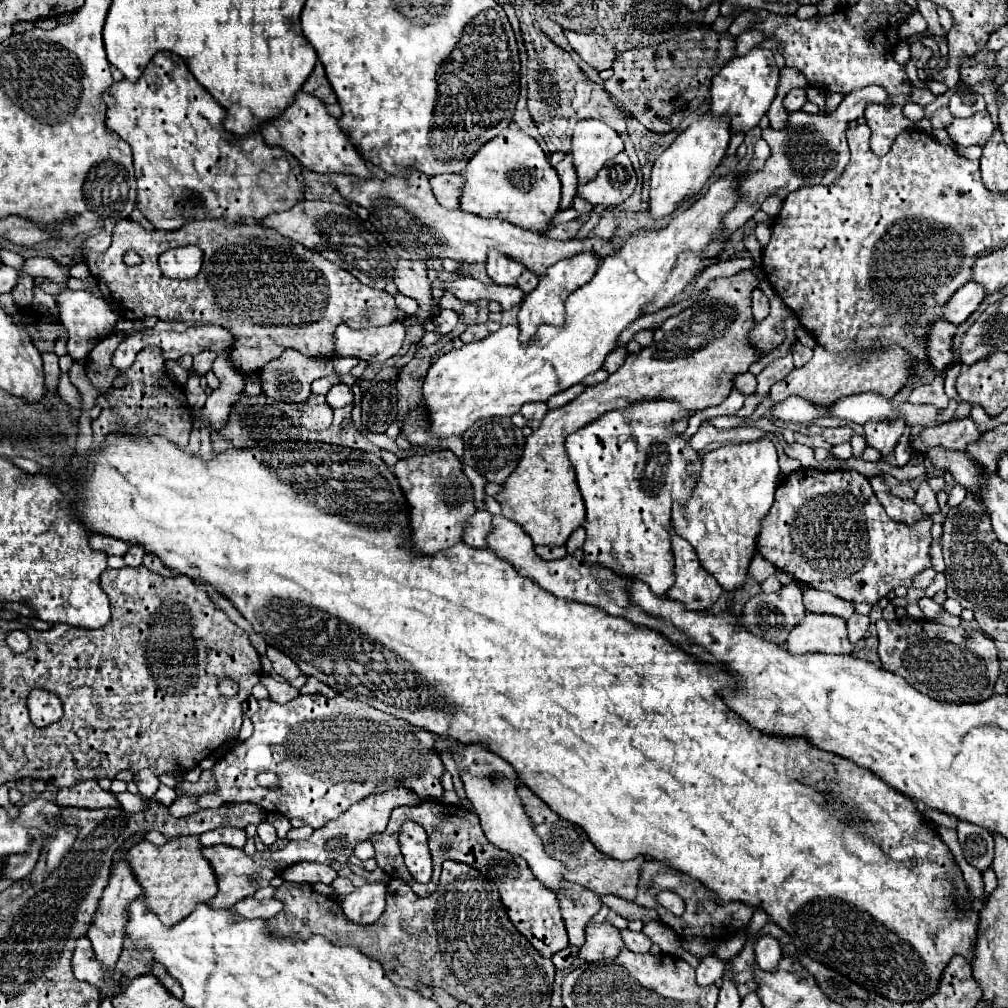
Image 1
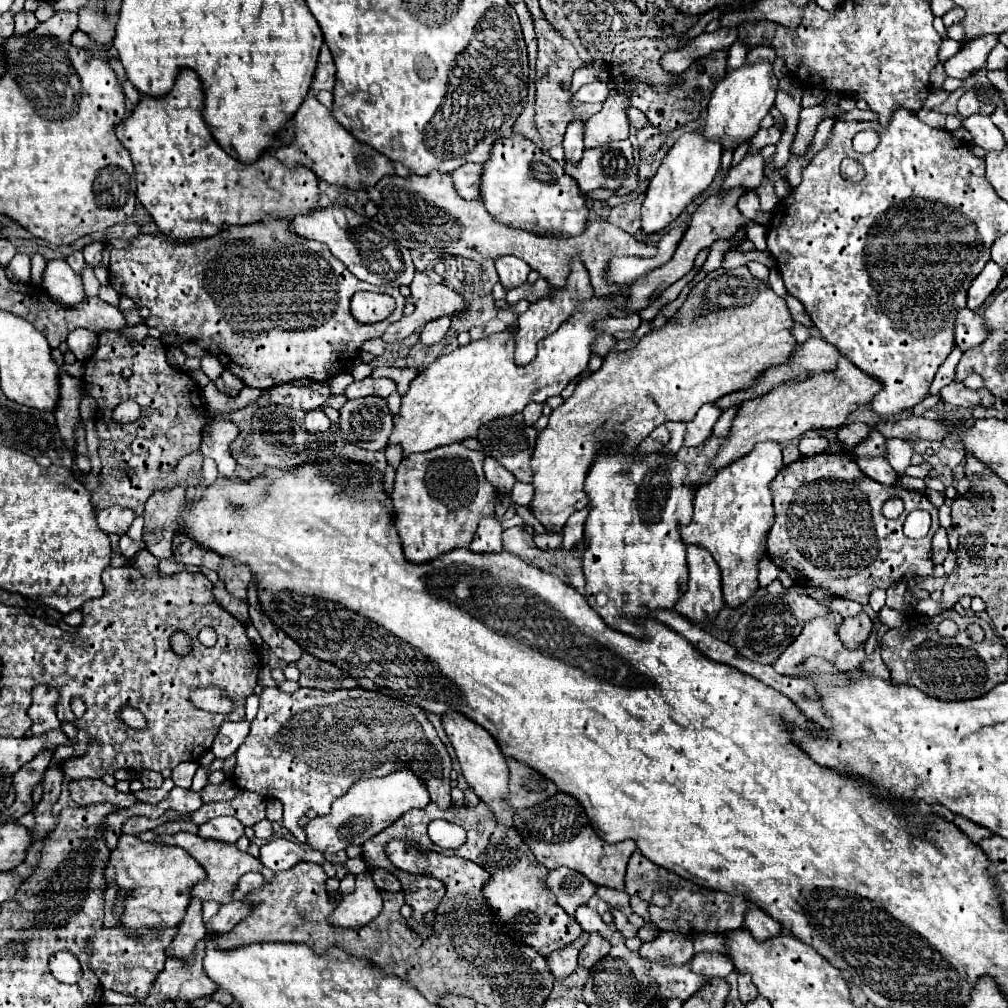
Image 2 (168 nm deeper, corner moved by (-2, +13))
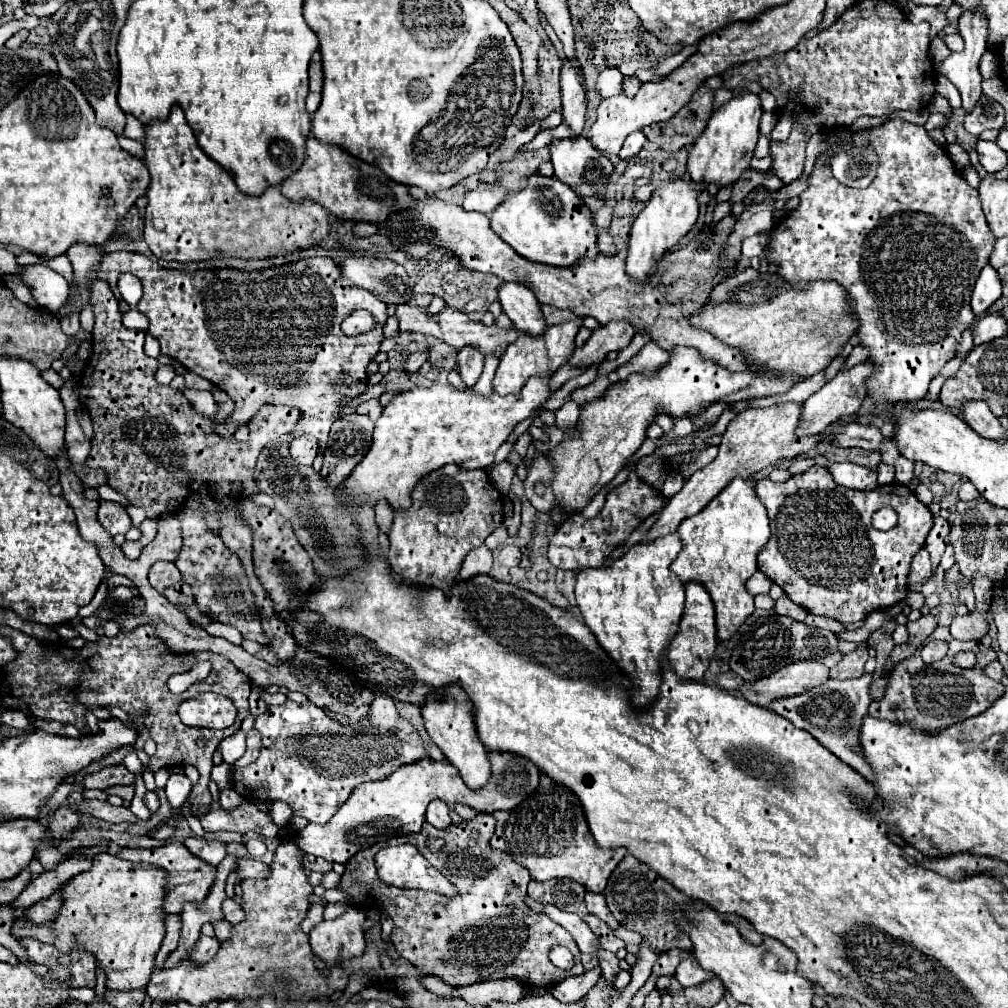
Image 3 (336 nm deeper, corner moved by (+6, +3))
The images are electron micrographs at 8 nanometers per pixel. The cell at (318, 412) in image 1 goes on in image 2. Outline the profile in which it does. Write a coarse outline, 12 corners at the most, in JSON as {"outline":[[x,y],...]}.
{"outline":[[321,409],[309,411],[305,417],[307,433],[321,433],[331,421]]}

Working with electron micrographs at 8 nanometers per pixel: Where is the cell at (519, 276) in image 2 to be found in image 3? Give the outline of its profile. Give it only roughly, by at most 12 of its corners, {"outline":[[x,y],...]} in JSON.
{"outline":[[503,281],[499,303],[519,331],[543,333],[539,301],[525,285]]}

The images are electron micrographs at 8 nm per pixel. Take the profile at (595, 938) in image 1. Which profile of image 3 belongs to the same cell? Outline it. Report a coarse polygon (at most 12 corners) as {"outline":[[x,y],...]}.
{"outline":[[601,969],[563,979],[553,989],[561,1003],[579,1001],[601,977]]}

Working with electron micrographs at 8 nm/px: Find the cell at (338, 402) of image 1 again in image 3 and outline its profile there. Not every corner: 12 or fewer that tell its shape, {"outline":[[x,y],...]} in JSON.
{"outline":[[377,399],[357,405],[359,413],[369,415],[373,421],[377,421],[383,407]]}

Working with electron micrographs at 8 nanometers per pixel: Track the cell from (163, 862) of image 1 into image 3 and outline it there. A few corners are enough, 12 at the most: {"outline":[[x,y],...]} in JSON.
{"outline":[[97,853],[51,927],[13,937],[97,957],[145,989],[165,935],[167,871]]}

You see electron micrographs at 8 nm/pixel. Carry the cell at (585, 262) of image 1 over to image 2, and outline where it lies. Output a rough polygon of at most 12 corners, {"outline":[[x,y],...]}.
{"outline":[[571,261],[567,287],[519,315],[515,363],[527,365],[537,343],[593,297],[589,273]]}

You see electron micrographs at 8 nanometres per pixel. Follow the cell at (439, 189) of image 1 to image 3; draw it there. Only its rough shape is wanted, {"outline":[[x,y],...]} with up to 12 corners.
{"outline":[[477,183],[463,195],[465,211],[491,213],[505,197],[501,183]]}

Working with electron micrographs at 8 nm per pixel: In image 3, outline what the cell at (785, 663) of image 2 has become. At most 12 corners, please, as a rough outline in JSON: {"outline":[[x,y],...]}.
{"outline":[[801,659],[741,687],[761,707],[805,693],[829,679],[819,659]]}

